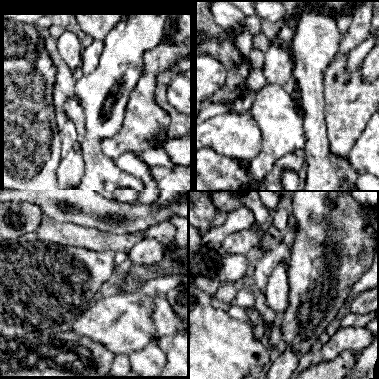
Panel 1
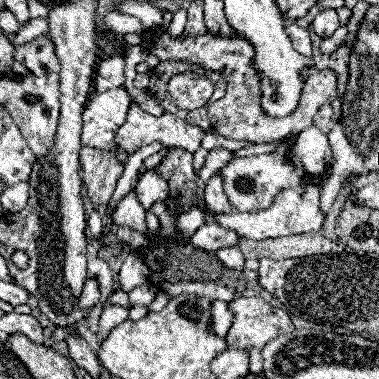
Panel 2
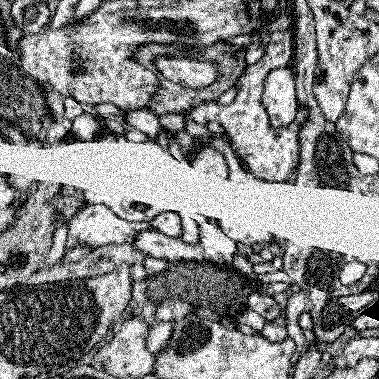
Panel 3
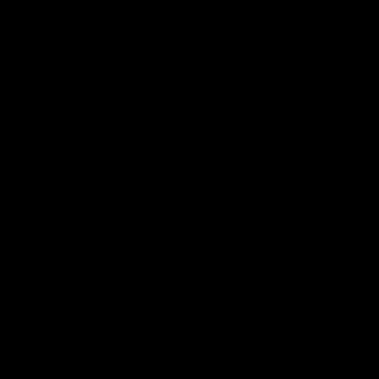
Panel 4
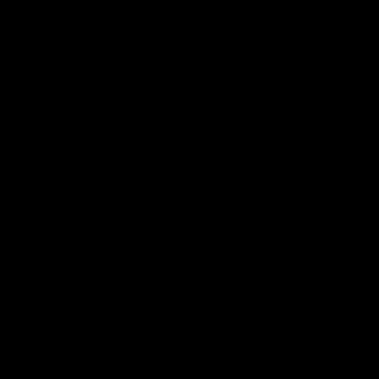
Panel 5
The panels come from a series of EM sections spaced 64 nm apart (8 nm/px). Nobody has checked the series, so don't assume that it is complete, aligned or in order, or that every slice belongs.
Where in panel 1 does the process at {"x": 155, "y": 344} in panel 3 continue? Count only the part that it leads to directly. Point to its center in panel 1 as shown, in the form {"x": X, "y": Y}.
{"x": 168, "y": 322}

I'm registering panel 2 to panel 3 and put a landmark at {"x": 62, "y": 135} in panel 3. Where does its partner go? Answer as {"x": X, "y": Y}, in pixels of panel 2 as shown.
{"x": 340, "y": 148}

